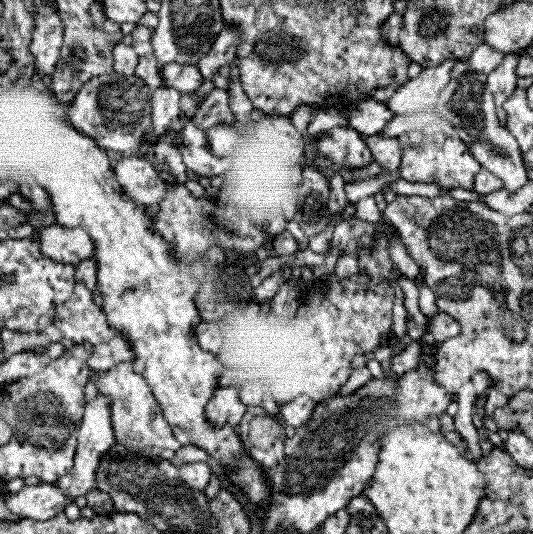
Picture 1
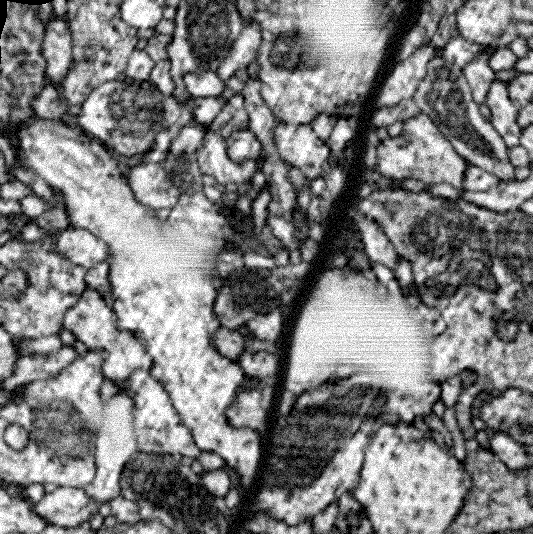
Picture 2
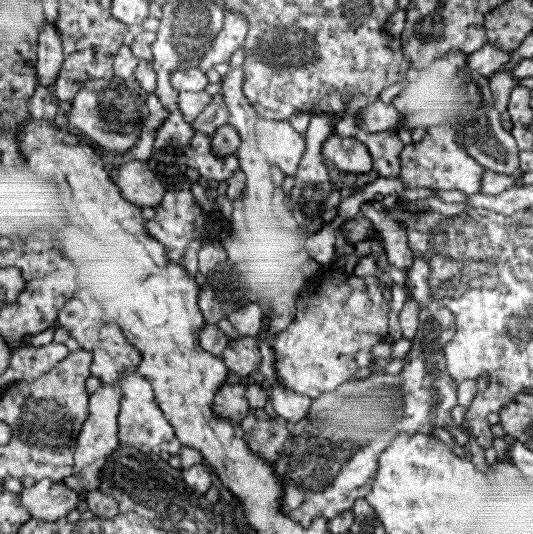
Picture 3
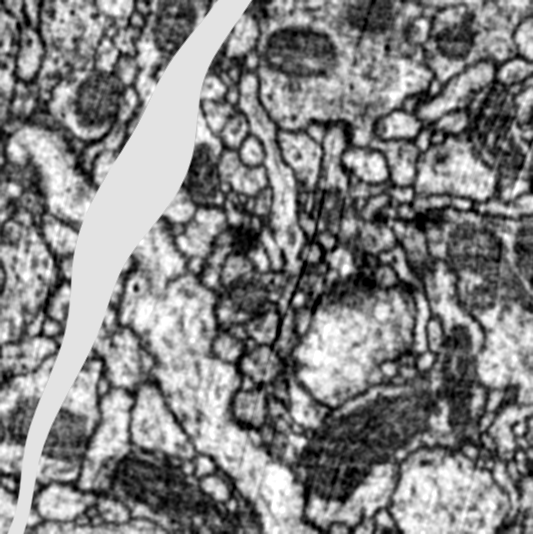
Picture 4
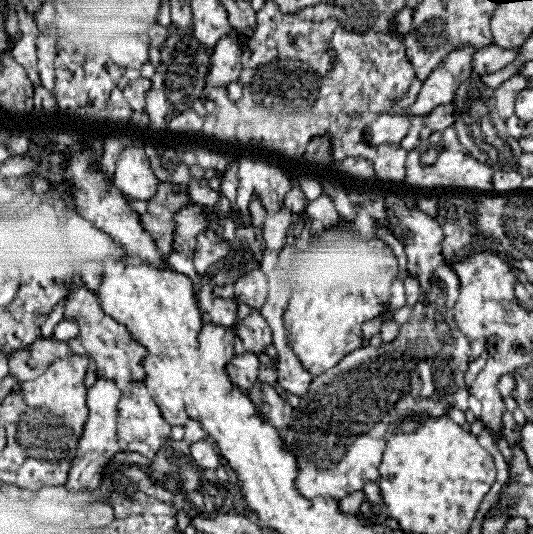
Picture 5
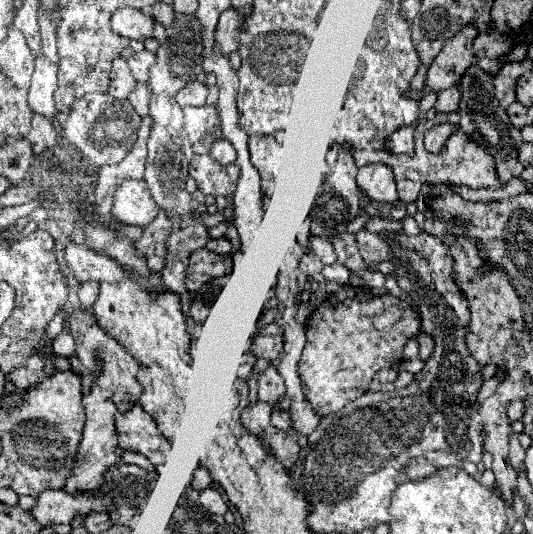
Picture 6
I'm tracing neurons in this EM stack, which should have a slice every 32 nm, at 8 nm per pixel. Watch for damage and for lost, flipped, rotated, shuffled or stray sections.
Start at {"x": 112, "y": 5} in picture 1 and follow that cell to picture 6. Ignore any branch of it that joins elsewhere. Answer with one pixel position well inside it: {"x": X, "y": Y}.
{"x": 130, "y": 23}

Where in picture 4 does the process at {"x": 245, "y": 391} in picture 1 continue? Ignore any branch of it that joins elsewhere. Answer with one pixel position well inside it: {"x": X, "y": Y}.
{"x": 276, "y": 407}

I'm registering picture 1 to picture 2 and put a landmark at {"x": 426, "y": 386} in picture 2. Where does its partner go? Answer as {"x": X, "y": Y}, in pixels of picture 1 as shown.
{"x": 441, "y": 390}

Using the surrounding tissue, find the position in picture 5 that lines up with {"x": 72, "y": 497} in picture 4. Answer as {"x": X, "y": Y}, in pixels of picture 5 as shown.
{"x": 60, "y": 500}

